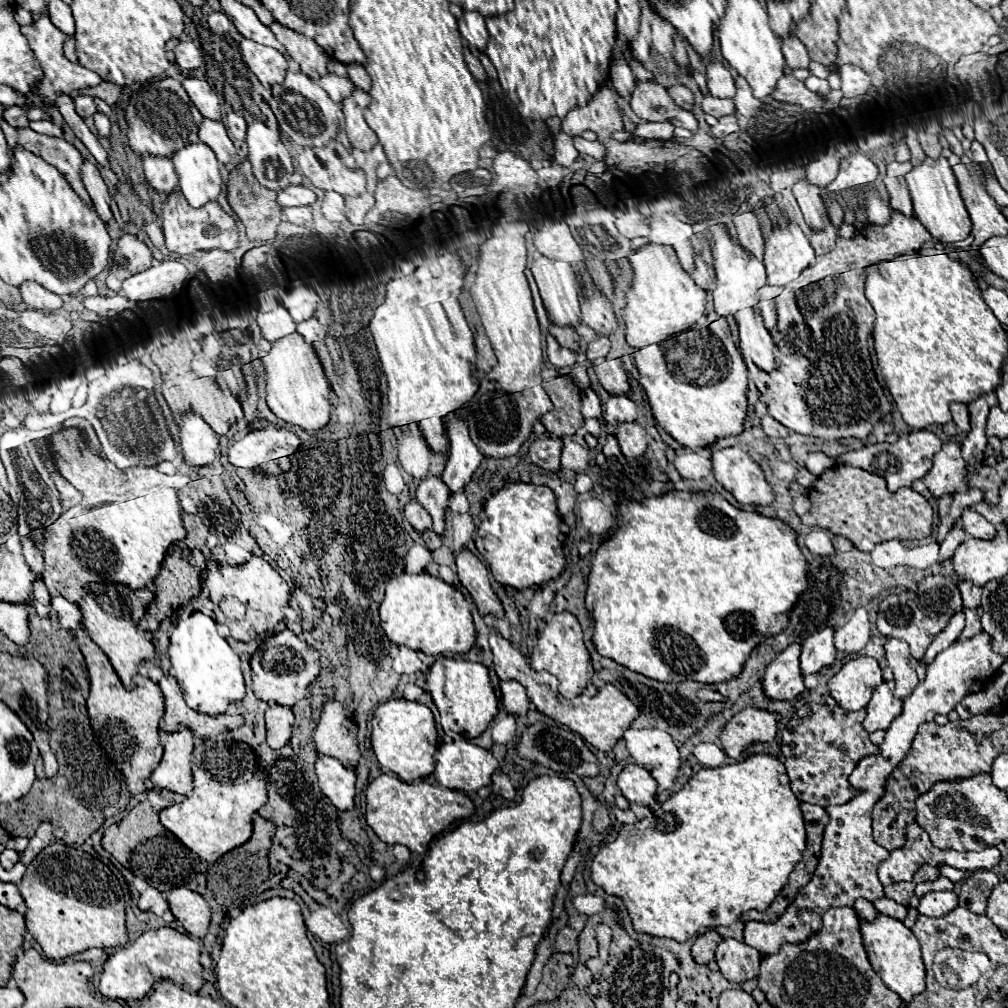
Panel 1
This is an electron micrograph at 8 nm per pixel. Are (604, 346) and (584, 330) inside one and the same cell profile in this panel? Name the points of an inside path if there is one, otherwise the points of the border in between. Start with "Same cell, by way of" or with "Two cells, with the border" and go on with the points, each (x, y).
Two cells, with the border (586, 353), (588, 344), (590, 342), (593, 342), (599, 335)

